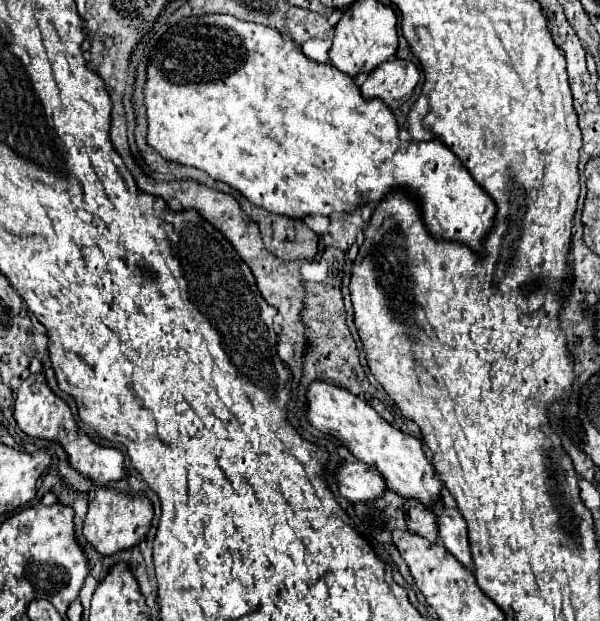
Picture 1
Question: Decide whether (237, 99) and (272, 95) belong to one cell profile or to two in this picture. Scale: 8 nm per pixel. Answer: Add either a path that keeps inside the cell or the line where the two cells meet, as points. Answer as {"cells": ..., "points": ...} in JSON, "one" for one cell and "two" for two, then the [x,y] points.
{"cells":"one","points":[[246,100],[262,105]]}

